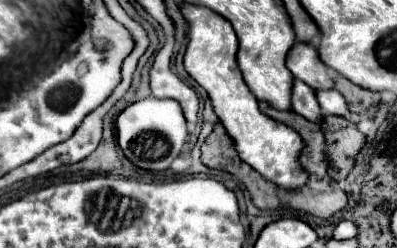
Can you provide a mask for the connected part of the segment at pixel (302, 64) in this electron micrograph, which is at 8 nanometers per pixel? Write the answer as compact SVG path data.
M294 43L288 57L286 57L286 67L290 73L310 85L314 91L318 89L332 89L334 83L326 73L326 65L320 61L318 51L314 49L312 43Z

